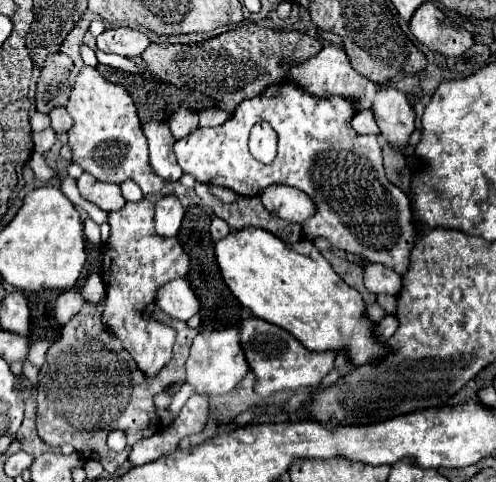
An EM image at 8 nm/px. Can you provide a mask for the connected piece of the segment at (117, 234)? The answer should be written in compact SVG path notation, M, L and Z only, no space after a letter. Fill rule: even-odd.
M141 199L137 203L125 203L123 209L107 215L111 235L103 251L103 283L107 287L107 295L101 317L105 329L121 341L123 349L149 379L153 379L171 361L177 333L173 327L147 315L145 307L155 303L155 293L161 285L189 273L189 257L183 253L175 237L157 235L153 229L153 213L155 203Z

